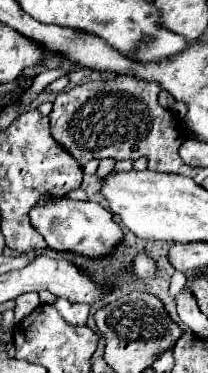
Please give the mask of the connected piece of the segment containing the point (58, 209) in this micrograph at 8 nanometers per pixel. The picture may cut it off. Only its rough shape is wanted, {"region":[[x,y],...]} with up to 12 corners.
{"region":[[42,196],[30,222],[56,250],[90,258],[124,236],[102,204]]}

